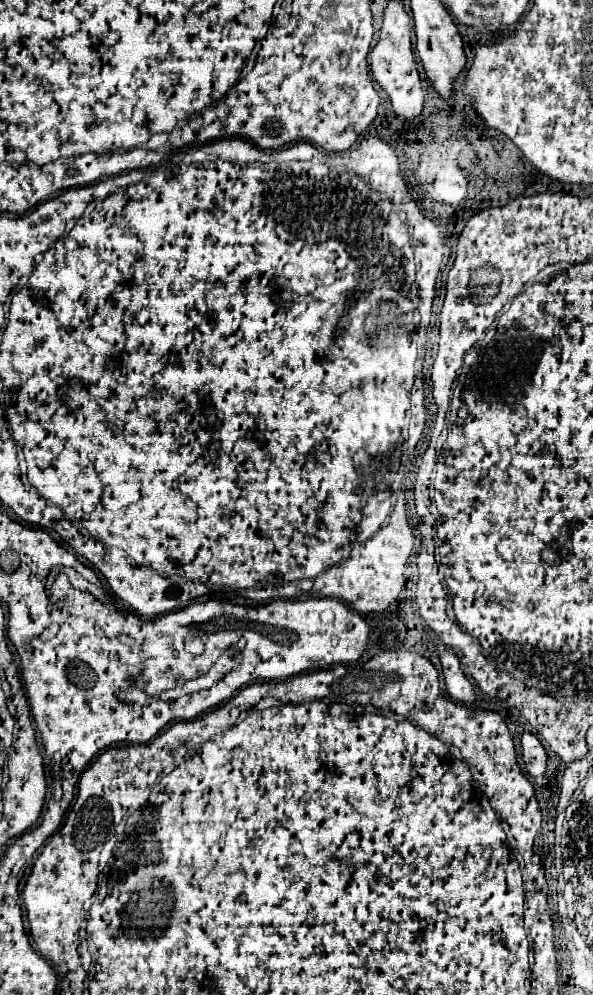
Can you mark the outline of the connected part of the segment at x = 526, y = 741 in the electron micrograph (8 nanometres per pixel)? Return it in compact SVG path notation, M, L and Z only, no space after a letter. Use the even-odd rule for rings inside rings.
M524 733L520 743L522 743L522 759L524 759L524 765L526 765L526 771L534 779L542 779L542 775L546 771L546 761L548 761L544 745L532 733Z

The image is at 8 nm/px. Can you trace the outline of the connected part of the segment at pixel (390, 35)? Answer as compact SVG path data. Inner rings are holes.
M390 1L386 11L384 11L384 23L382 23L380 39L370 53L372 77L388 93L394 113L408 119L408 121L416 119L422 113L422 105L424 105L422 83L420 83L420 75L416 69L414 53L410 47L410 27L412 27L412 21L410 21L408 13L404 11L404 7L398 1Z

